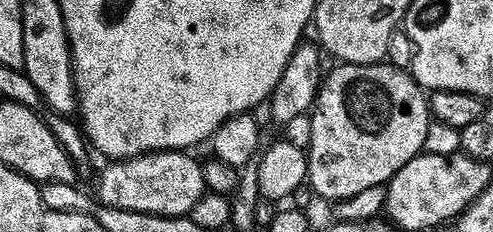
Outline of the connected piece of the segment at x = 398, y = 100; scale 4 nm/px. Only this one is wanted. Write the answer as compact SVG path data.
M389 62L379 64L341 64L337 66L337 69L330 76L328 73L324 77L320 92L317 95L316 104L312 107L311 140L307 149L309 158L309 179L307 184L320 199L322 196L323 199L333 200L333 202L351 200L372 187L386 187L409 162L426 151L425 143L427 142L430 125L429 96L426 89L422 88L406 69L404 72L401 68L392 68Z

